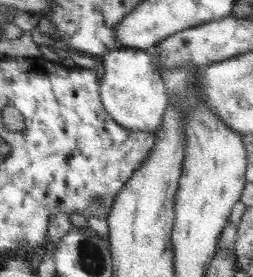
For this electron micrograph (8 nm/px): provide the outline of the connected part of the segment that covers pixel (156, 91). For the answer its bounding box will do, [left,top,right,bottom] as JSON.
[101,48,169,131]

